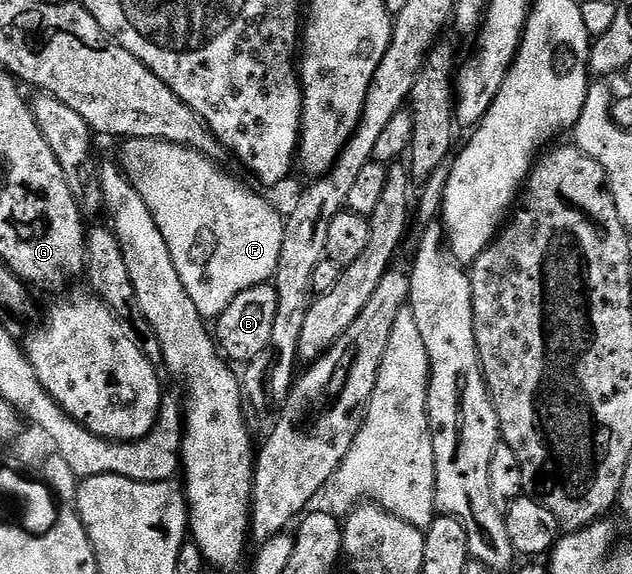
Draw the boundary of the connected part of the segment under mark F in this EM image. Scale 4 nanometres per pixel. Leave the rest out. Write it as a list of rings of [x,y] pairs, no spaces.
[[[126,138],[120,145],[119,166],[131,185],[135,185],[139,197],[147,201],[147,209],[151,209],[151,217],[155,217],[155,225],[159,225],[167,249],[171,249],[171,261],[179,269],[179,281],[183,281],[183,289],[195,301],[195,309],[199,309],[202,319],[216,321],[243,289],[272,280],[283,249],[285,219],[263,196],[236,183],[227,172],[217,168],[220,166],[214,160],[191,147],[163,139],[136,138]]]

